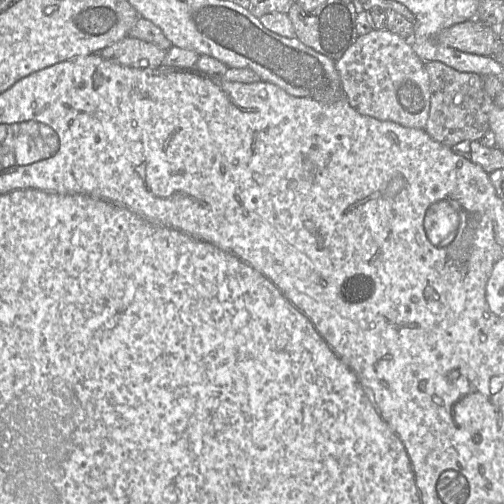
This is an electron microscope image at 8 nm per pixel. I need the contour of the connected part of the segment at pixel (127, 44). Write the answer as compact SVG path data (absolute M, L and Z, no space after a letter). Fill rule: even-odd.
M127 36L99 52L104 59L134 68L158 68L167 50L141 39Z

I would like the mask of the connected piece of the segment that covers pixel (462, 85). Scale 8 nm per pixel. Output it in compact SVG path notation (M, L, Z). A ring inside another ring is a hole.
M427 61L424 66L430 84L430 110L425 125L427 134L450 148L464 140L479 141L490 129L489 113L494 105L484 90L482 77L471 72L459 72L440 61Z

